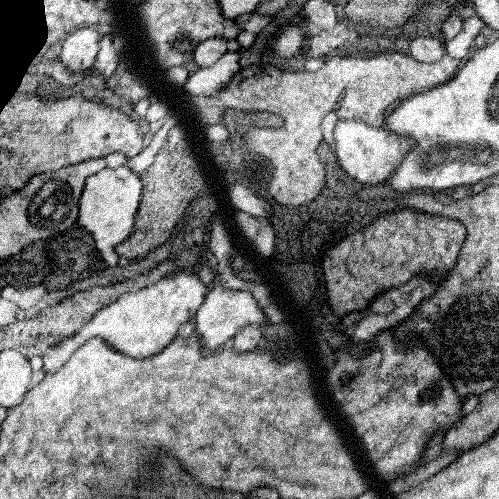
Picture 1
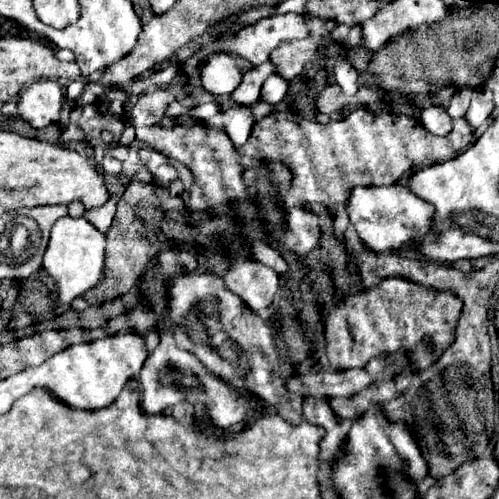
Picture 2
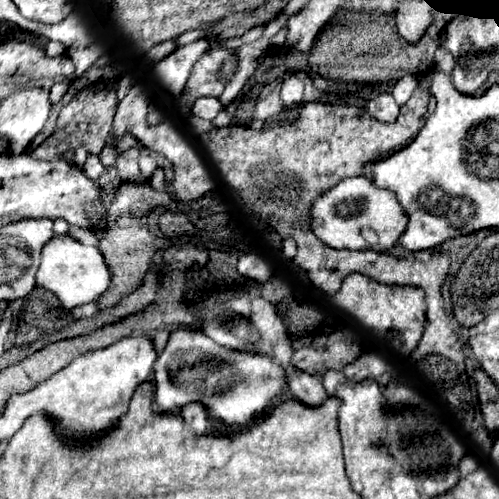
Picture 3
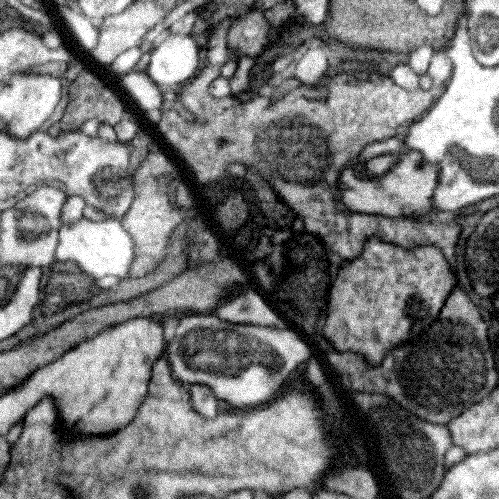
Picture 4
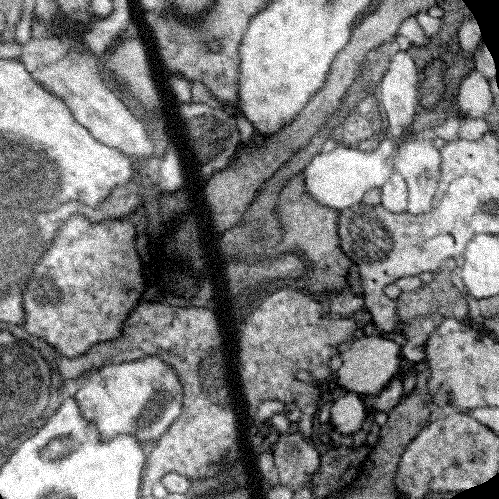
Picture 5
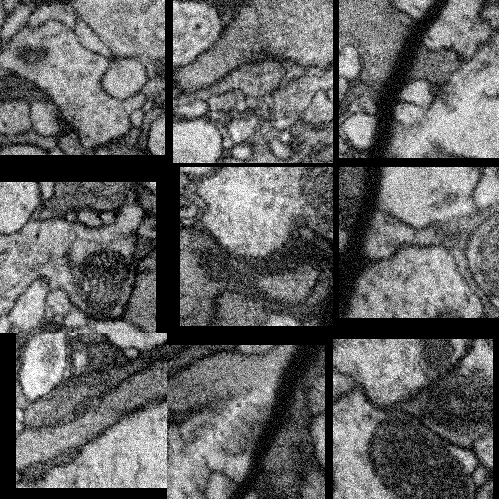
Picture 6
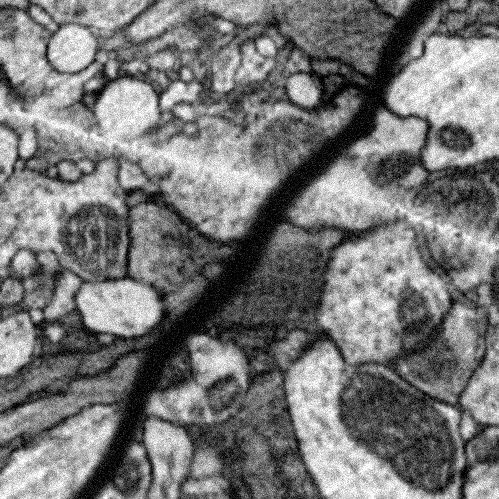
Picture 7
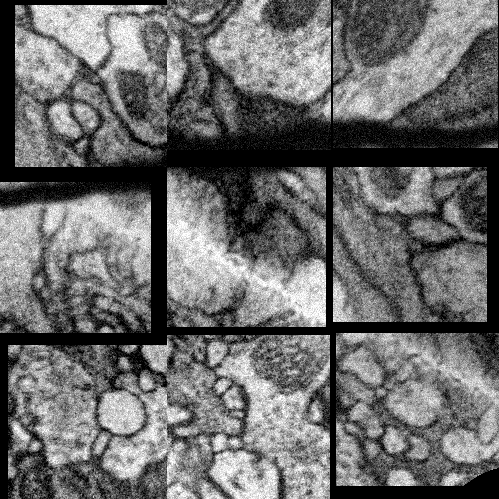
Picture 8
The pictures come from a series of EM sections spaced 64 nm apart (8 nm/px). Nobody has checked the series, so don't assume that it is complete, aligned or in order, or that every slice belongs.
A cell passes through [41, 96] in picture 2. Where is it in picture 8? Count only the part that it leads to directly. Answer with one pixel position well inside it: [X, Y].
[253, 484]

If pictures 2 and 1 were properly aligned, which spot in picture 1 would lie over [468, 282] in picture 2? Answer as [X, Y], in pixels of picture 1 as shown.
[471, 210]

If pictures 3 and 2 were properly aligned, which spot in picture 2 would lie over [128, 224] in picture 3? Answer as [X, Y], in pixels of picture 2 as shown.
[138, 224]

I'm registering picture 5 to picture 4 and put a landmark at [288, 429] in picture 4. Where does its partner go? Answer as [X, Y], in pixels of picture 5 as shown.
[144, 91]

